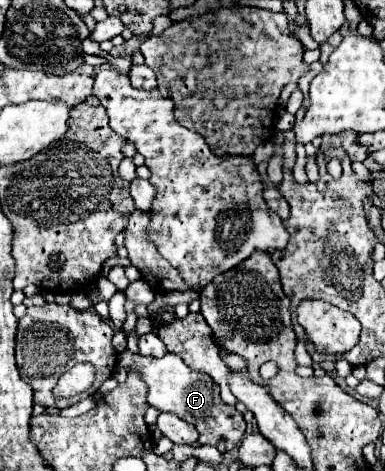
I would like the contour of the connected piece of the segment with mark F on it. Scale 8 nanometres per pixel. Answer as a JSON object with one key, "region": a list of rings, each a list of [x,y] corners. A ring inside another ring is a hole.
{"region":[[[122,351],[118,355],[118,365],[122,365],[124,369],[136,367],[136,371],[144,375],[144,381],[150,387],[148,403],[152,407],[156,407],[158,411],[172,411],[180,415],[184,421],[194,423],[200,437],[196,443],[192,443],[192,447],[214,445],[224,453],[224,451],[230,451],[244,437],[244,431],[246,431],[244,417],[236,411],[236,407],[222,403],[216,383],[208,375],[192,371],[182,357],[168,353],[158,359],[158,357],[142,357],[142,355],[132,355],[130,351]]]}

